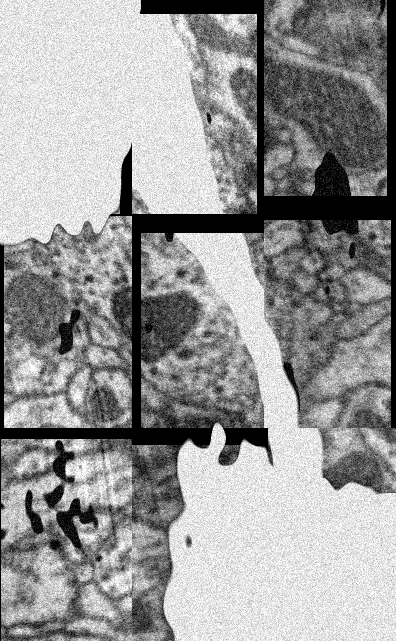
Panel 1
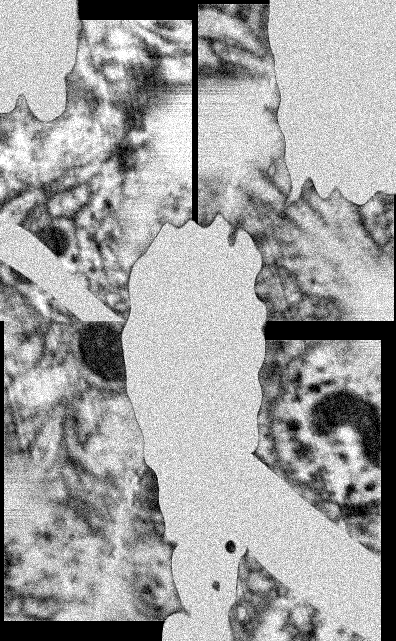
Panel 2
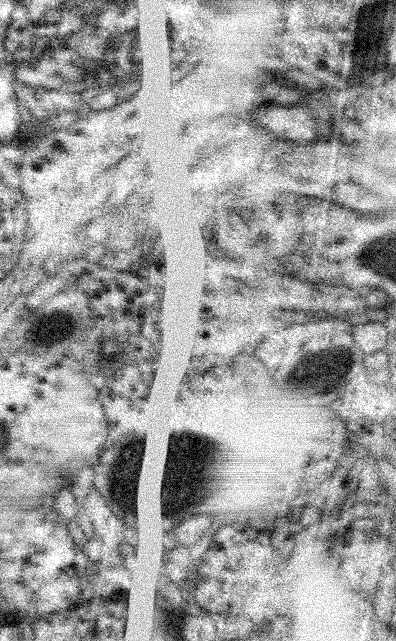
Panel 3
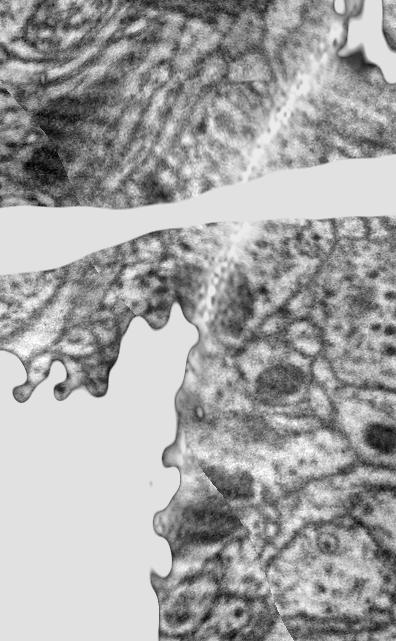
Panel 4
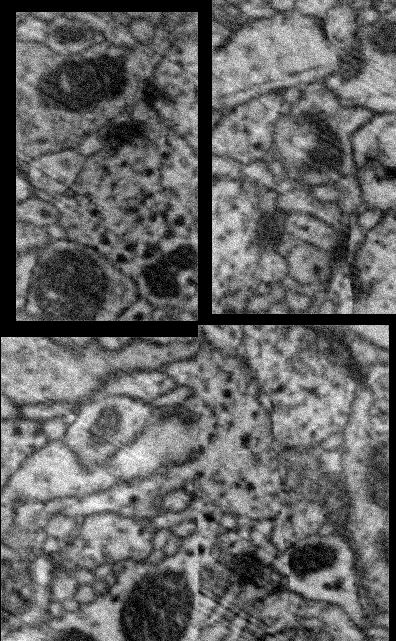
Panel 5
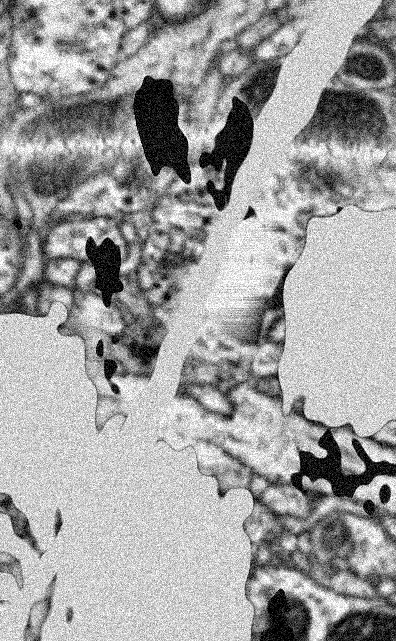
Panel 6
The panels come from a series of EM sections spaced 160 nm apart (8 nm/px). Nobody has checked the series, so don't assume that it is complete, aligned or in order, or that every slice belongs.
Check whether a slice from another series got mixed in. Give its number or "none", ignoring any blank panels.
none

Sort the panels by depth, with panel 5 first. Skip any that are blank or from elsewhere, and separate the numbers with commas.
5, 6, 1, 4, 2, 3

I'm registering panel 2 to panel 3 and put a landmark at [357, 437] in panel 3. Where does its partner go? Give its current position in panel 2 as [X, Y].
[65, 415]

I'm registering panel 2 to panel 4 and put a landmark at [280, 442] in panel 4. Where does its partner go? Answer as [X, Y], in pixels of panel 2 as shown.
[107, 429]

